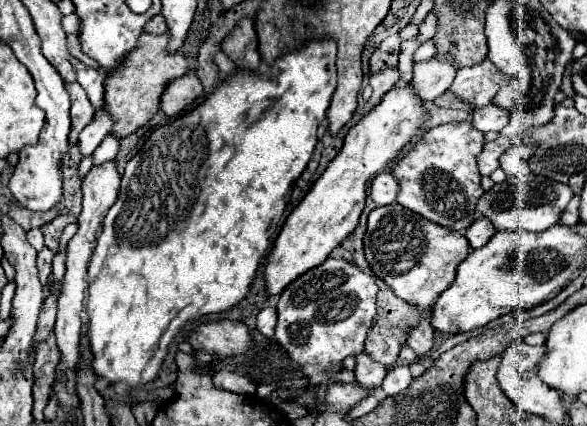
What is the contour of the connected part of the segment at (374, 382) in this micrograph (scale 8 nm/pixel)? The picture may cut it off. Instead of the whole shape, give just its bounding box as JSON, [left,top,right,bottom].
[355,353,387,395]

